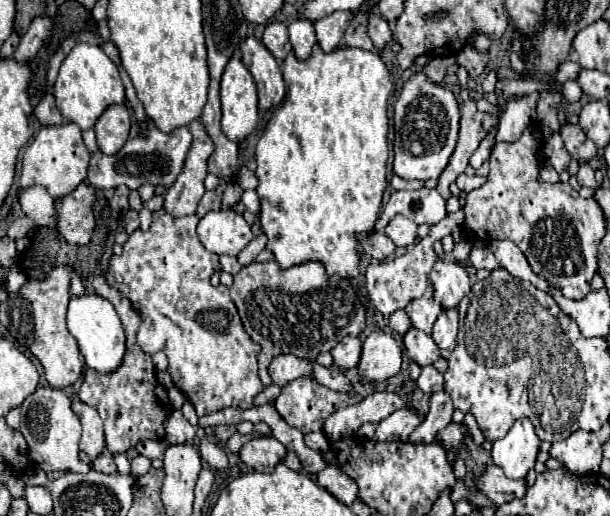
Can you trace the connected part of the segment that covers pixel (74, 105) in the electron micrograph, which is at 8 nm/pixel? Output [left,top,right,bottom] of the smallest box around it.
[53,41,125,129]

